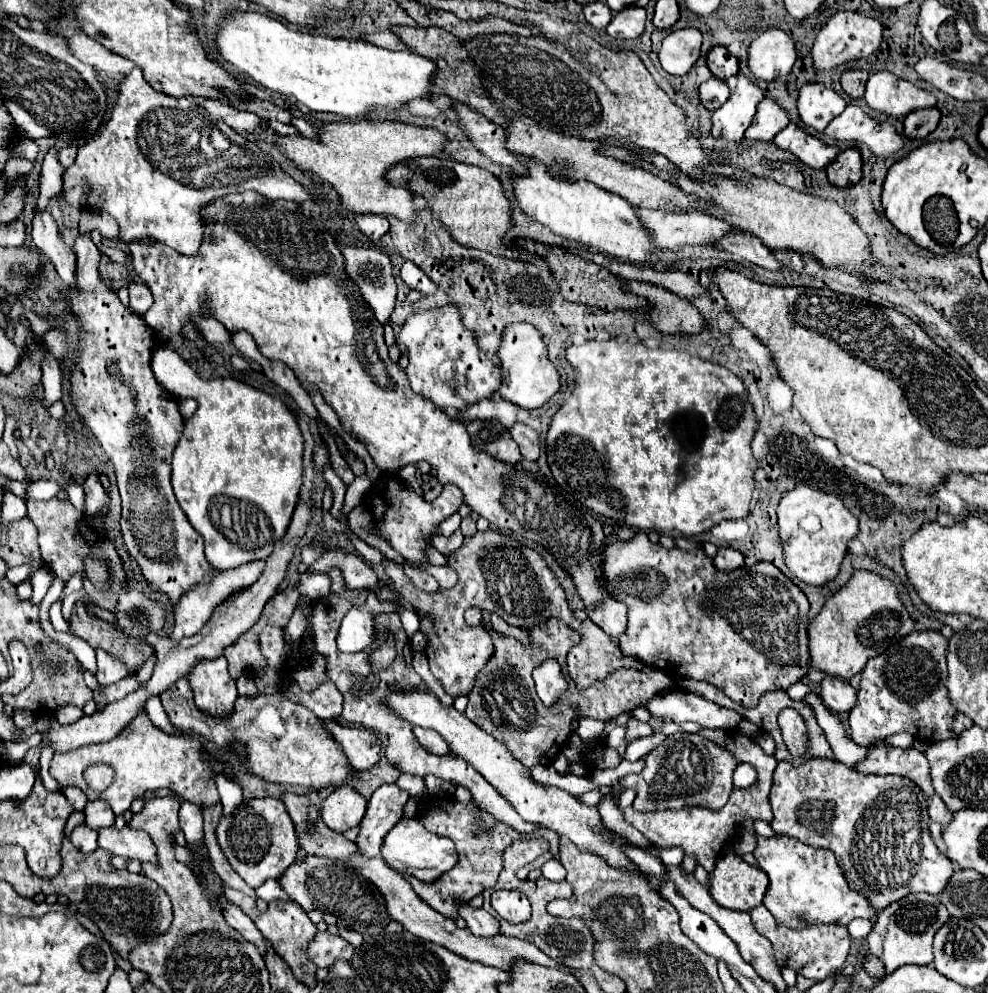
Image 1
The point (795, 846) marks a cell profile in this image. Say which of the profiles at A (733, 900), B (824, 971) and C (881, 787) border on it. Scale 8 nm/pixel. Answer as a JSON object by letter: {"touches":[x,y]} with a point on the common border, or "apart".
{"A":{"touches":[768,880]},"B":{"touches":[802,923]},"C":{"touches":[837,863]}}

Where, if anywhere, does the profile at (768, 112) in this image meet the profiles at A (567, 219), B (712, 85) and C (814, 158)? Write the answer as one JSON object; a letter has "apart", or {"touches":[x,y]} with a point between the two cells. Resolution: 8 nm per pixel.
{"A":"apart","B":"apart","C":{"touches":[780,131]}}

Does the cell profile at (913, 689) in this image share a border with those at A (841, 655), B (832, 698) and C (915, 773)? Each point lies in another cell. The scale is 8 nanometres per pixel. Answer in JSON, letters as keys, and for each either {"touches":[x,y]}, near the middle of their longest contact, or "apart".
{"A":{"touches":[885,649]},"B":{"touches":[854,703]},"C":{"touches":[876,741]}}

